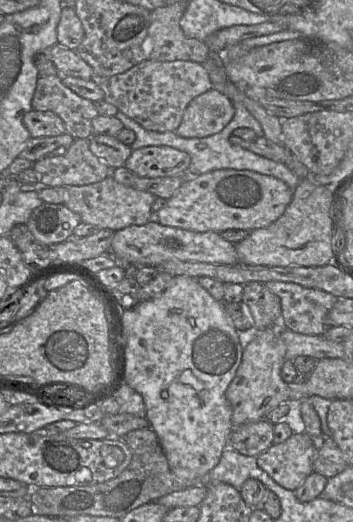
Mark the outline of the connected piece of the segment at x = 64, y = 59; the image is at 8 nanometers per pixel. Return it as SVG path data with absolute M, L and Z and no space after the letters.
M57 43L46 48L43 52L57 69L57 76L62 80L64 77L72 76L85 80L97 81L93 69L76 53Z

